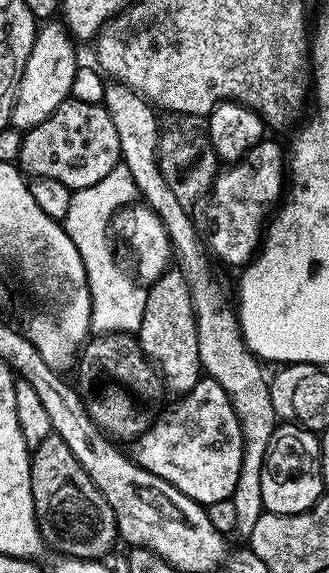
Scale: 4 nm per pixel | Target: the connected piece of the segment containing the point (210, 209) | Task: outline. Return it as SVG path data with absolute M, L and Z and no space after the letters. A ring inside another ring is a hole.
M262 139L237 161L226 164L204 202L205 217L213 221L213 234L207 237L208 248L227 265L243 267L253 260L263 240L263 226L282 200L287 185L287 161L282 146L280 149L269 140Z

